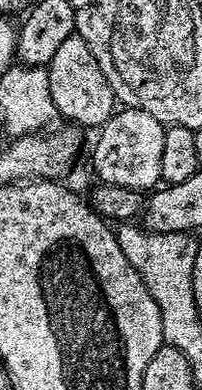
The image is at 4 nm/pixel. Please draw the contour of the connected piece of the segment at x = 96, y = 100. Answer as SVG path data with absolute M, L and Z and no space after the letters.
M73 35L54 51L54 59L46 66L50 79L50 99L54 99L57 114L65 122L77 127L93 125L99 127L111 119L118 102L106 75L102 75L102 67L98 67L98 59L94 59L94 51L90 51L90 43L78 35Z

